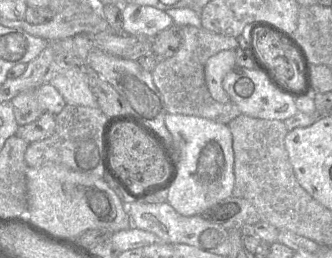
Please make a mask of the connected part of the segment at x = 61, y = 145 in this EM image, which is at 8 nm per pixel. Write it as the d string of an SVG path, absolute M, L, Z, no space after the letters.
M66 104L56 115L54 134L50 138L28 145L25 152L28 167L60 165L99 178L108 176L105 158L106 130L112 118L113 116L107 117L99 108Z

